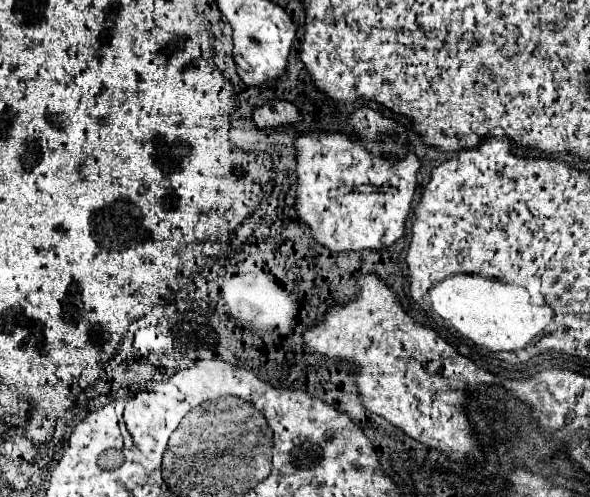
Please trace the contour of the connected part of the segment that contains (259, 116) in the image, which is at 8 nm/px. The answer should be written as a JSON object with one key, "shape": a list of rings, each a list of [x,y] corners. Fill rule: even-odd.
{"shape":[[[270,99],[264,105],[254,107],[252,111],[252,119],[256,123],[256,127],[266,129],[266,127],[280,127],[280,125],[292,125],[296,121],[300,121],[298,109],[284,99]]]}

